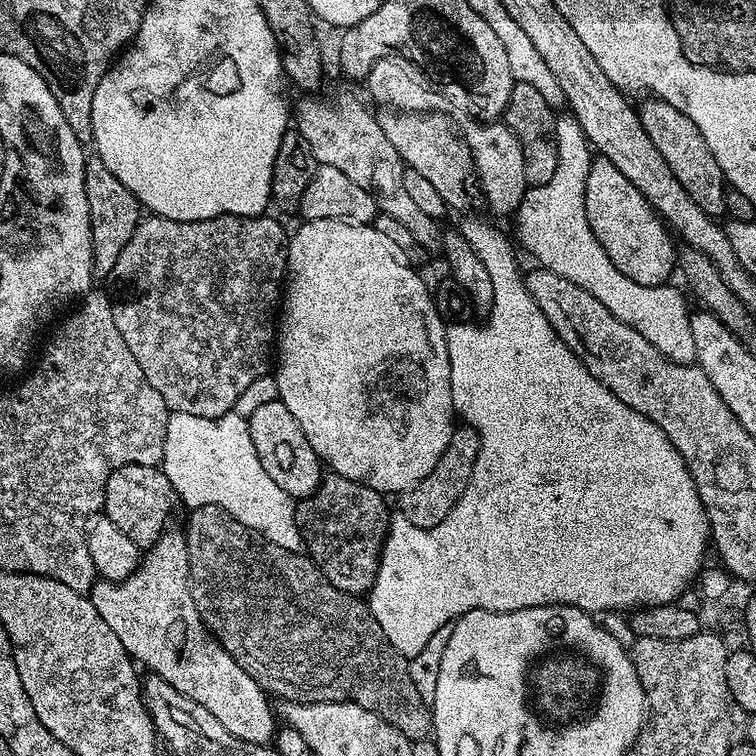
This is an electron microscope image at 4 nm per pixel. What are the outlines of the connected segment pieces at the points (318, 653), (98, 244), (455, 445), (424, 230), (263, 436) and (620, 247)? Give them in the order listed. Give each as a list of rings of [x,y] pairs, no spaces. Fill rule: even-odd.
[[[198,506],[191,509],[187,514],[189,516],[186,539],[188,557],[190,558],[190,578],[192,579],[194,602],[198,606],[200,617],[203,618],[204,624],[213,637],[219,640],[220,645],[232,655],[234,662],[238,662],[238,666],[242,666],[242,670],[246,674],[250,674],[250,678],[254,678],[254,682],[258,682],[258,686],[264,689],[269,697],[280,696],[281,701],[293,700],[299,704],[346,702],[348,700],[352,704],[376,712],[383,720],[390,722],[390,726],[402,730],[402,734],[406,734],[408,740],[422,740],[432,732],[432,709],[422,698],[422,694],[418,694],[414,682],[410,682],[409,657],[402,655],[398,650],[394,650],[394,646],[388,641],[386,634],[382,634],[382,626],[378,626],[374,614],[366,607],[365,601],[359,595],[338,590],[321,574],[316,563],[309,560],[307,555],[282,550],[282,546],[278,546],[267,540],[262,534],[250,530],[245,524],[238,522],[238,518],[226,514],[226,510],[222,510],[222,506]]]
[[[95,154],[89,155],[84,161],[84,181],[92,227],[92,275],[96,278],[108,278],[118,262],[118,254],[126,250],[126,242],[130,242],[134,230],[140,224],[142,205],[133,192],[126,190],[126,186],[122,186],[122,182],[114,178],[110,166],[106,166],[106,162],[102,162]]]
[[[467,426],[457,427],[450,438],[450,446],[446,446],[442,458],[438,458],[438,466],[434,466],[434,470],[430,470],[430,474],[426,474],[422,482],[418,482],[399,497],[399,515],[406,517],[410,523],[419,528],[438,526],[438,522],[442,522],[446,514],[454,510],[458,498],[462,498],[466,482],[470,482],[470,474],[474,470],[479,449],[480,436],[475,430]]]
[[[304,94],[294,104],[294,128],[306,138],[310,150],[314,150],[317,165],[334,166],[334,170],[342,170],[353,182],[358,182],[362,190],[366,190],[376,200],[376,207],[381,213],[396,221],[402,222],[406,230],[410,230],[414,242],[424,248],[436,250],[440,248],[442,228],[439,228],[437,217],[426,214],[410,198],[406,185],[402,183],[404,159],[394,150],[390,138],[382,134],[382,126],[375,115],[371,116],[352,96],[340,96],[336,104],[327,104],[316,94]]]
[[[280,399],[266,402],[266,406],[254,410],[247,418],[250,430],[250,442],[254,442],[254,450],[258,450],[258,458],[262,462],[262,470],[286,490],[286,494],[293,498],[303,498],[314,494],[322,479],[322,461],[314,454],[310,442],[306,442],[306,434],[302,434],[302,426],[286,410]]]
[[[603,158],[593,159],[585,184],[586,218],[594,237],[601,243],[610,262],[631,281],[641,286],[667,285],[678,268],[678,248],[672,245],[673,233],[646,198],[614,166]]]

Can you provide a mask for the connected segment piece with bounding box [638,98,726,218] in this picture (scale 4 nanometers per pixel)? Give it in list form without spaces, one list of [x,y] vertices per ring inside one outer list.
[[[644,98],[641,104],[638,104],[642,130],[650,134],[650,142],[662,153],[662,158],[666,158],[666,166],[674,170],[674,178],[682,182],[686,194],[706,210],[714,218],[723,217],[726,212],[726,181],[714,154],[710,154],[710,146],[702,138],[698,126],[686,118],[670,102],[658,100],[655,98]]]

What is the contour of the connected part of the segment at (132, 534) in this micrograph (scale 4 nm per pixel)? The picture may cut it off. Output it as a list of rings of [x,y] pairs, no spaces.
[[[131,464],[130,466],[122,466],[116,472],[110,474],[110,478],[106,482],[106,490],[104,491],[103,515],[110,518],[110,522],[114,522],[114,526],[118,526],[118,530],[122,530],[122,534],[126,534],[126,538],[130,538],[130,542],[140,545],[141,549],[147,550],[156,543],[156,539],[166,530],[164,524],[168,520],[168,515],[172,512],[172,500],[177,499],[176,491],[172,489],[170,478],[166,478],[163,467],[157,466],[138,466]]]

